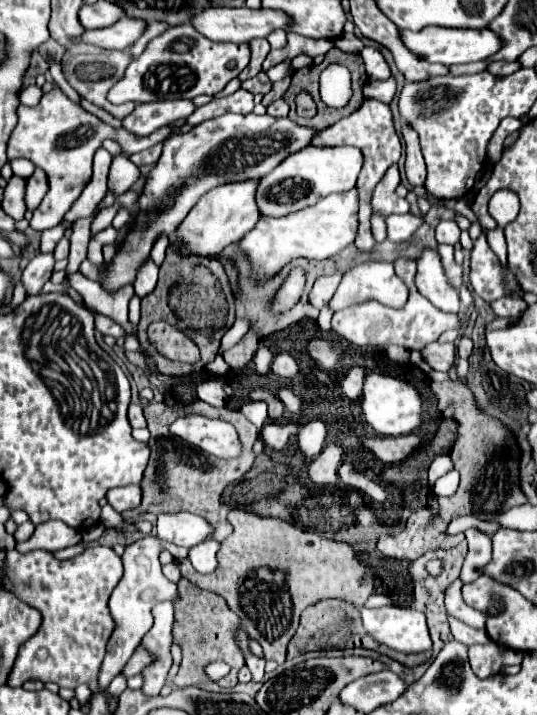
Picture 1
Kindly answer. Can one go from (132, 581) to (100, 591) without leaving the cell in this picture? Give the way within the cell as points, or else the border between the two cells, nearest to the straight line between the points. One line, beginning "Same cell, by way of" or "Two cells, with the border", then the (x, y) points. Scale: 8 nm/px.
Two cells, with the border (98, 671), (100, 670), (102, 659), (105, 657), (109, 638), (114, 630), (114, 620), (108, 607), (108, 601), (124, 572), (121, 558)

